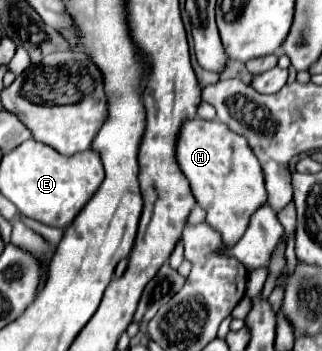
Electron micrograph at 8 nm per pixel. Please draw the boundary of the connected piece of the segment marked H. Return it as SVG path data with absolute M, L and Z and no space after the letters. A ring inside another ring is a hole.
M188 119L182 123L180 133L176 137L176 161L182 173L186 175L190 189L196 197L196 203L206 211L206 223L216 229L222 237L222 245L226 249L232 249L240 237L246 231L250 215L266 203L266 189L264 189L264 175L260 169L260 163L256 155L252 153L246 137L232 133L228 125L216 123L216 121L198 121L198 119Z

